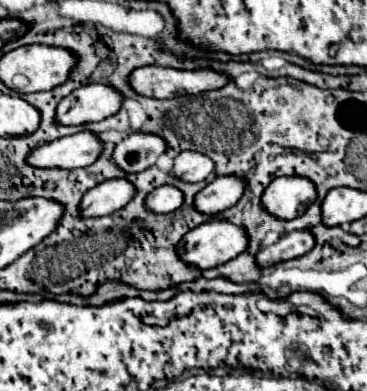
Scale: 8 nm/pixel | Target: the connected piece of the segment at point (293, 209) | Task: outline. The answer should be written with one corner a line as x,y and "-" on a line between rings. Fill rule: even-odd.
276,178
262,194
262,206
280,220
292,220
316,200
316,188
306,178

